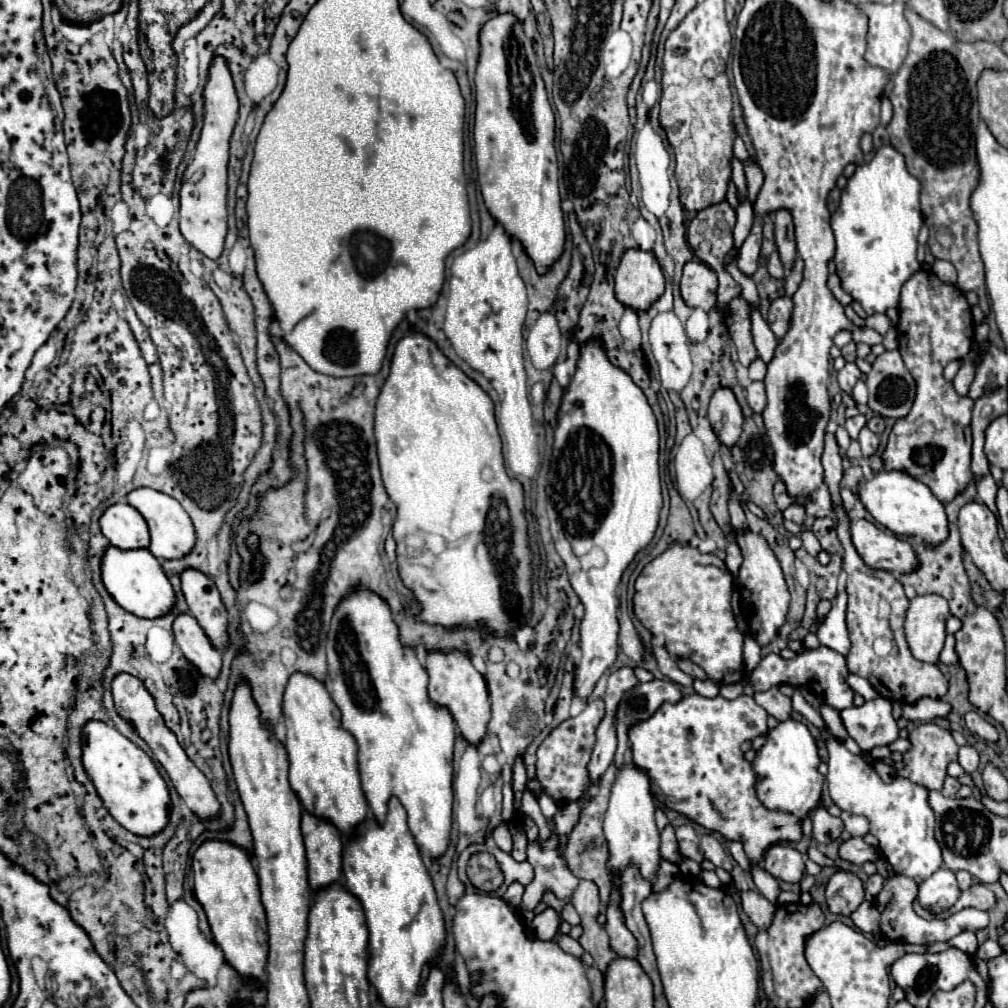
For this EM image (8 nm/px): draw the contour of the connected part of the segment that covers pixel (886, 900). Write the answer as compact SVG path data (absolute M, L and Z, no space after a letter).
M895 875L893 879L887 879L881 893L877 895L875 899L875 905L879 909L879 915L881 915L881 933L883 937L887 937L889 941L901 941L901 943L917 943L917 945L923 945L923 943L929 943L929 941L949 941L951 937L959 935L961 931L979 931L979 929L985 929L989 925L989 915L987 911L971 911L969 909L963 909L955 915L951 915L949 919L945 921L927 921L923 917L919 917L915 911L913 911L913 899L915 899L915 893L917 893L917 883L905 875Z

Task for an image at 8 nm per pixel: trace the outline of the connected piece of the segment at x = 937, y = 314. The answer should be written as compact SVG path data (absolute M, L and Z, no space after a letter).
M921 269L903 285L897 309L899 309L899 323L895 329L897 329L897 337L899 337L899 351L901 351L901 357L903 357L909 373L913 375L913 379L917 383L917 395L915 395L915 403L913 403L909 415L897 419L897 423L893 425L893 429L889 433L889 441L887 441L887 447L883 453L885 469L905 469L913 479L925 483L941 503L949 503L973 479L971 431L969 431L973 399L961 397L953 389L953 383L943 377L945 365L949 361L965 357L965 353L969 353L969 349L973 345L975 323L973 323L971 307L961 289L943 283L935 273Z

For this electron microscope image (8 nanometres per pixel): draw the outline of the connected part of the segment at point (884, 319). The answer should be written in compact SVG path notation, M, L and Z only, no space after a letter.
M881 313L881 315L871 315L871 317L865 319L865 323L867 323L867 327L879 331L881 335L885 335L885 333L893 327L893 321L891 321L885 313Z

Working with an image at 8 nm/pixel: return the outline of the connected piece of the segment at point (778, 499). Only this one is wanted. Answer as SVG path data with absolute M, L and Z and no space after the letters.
M779 479L777 485L775 485L775 503L777 503L777 507L779 507L781 511L785 511L789 505L795 503L795 497L791 497L791 495L787 493L785 483L783 483L781 479Z

